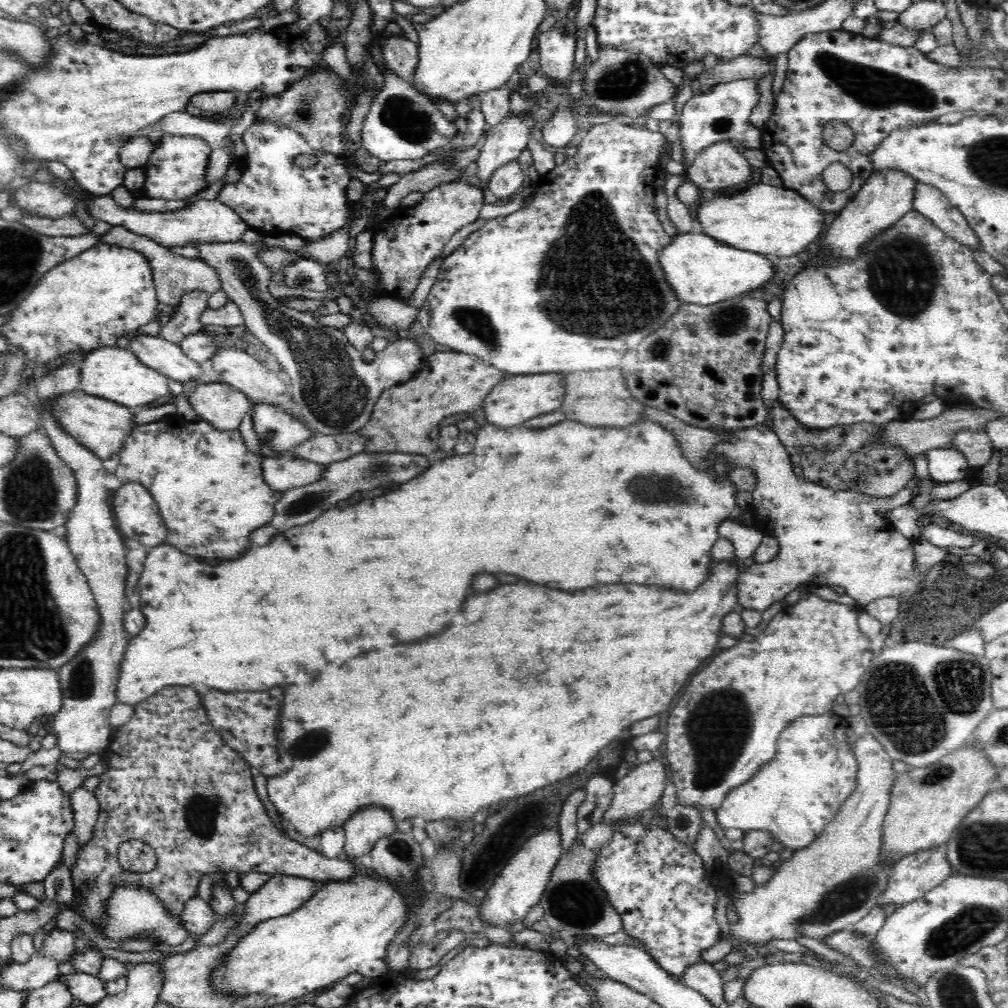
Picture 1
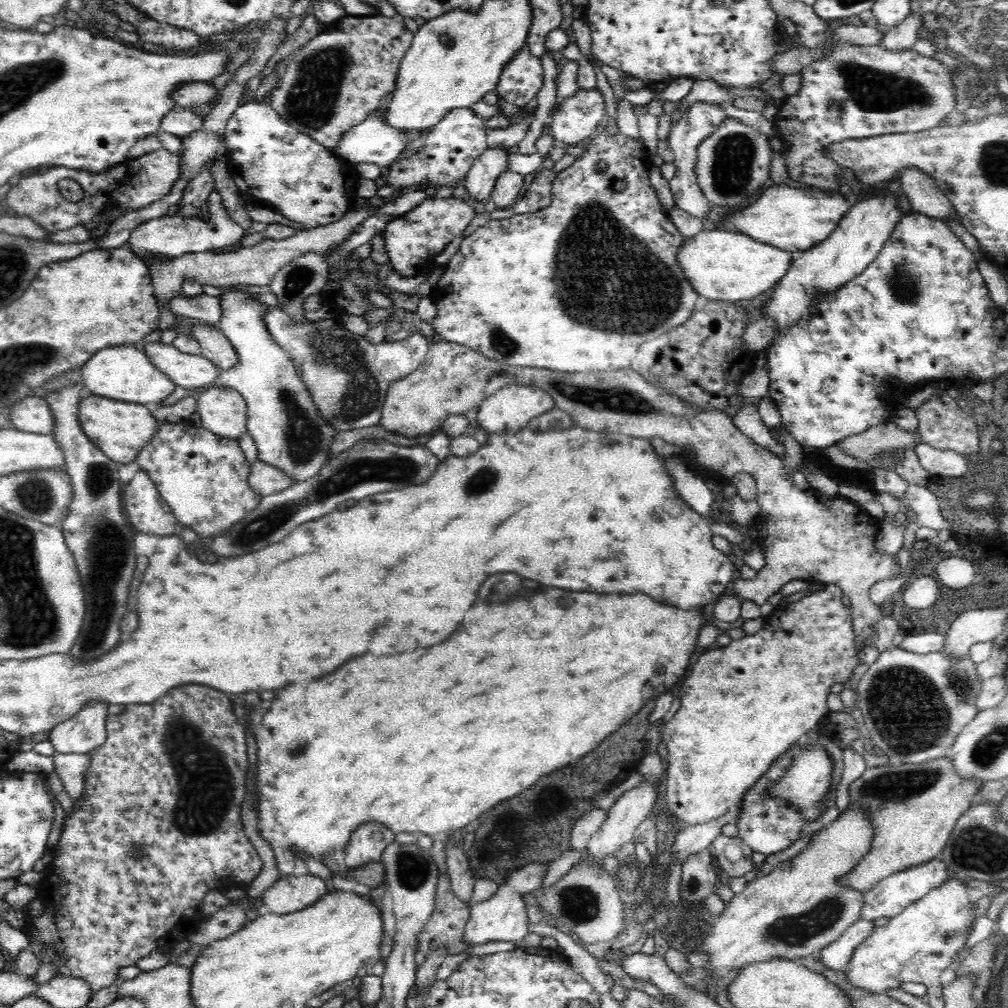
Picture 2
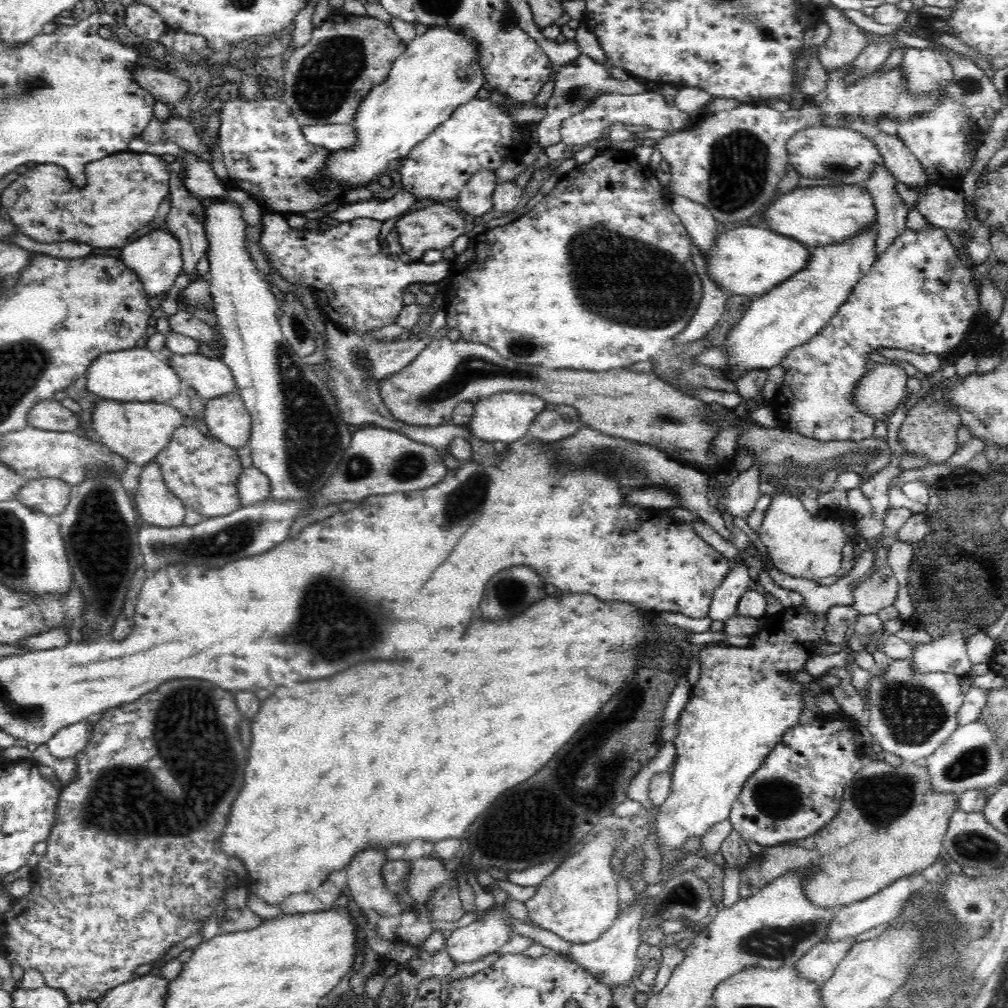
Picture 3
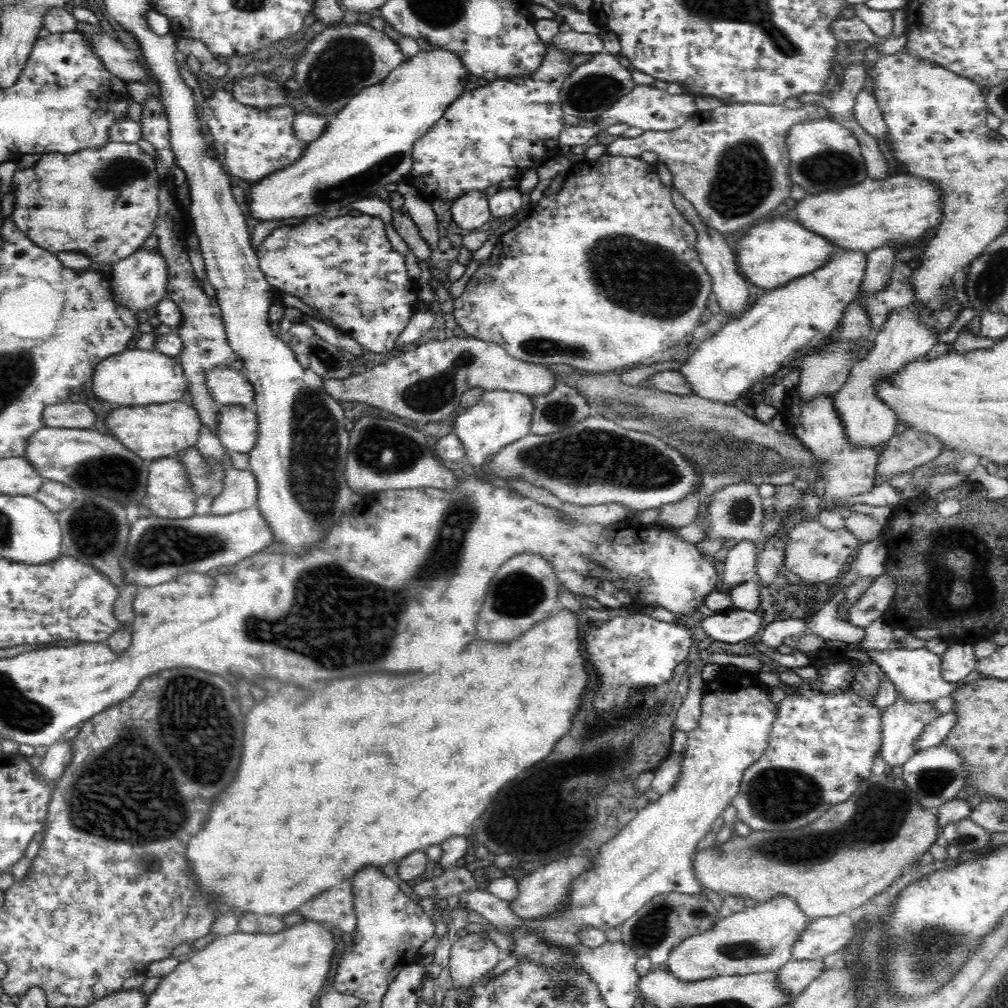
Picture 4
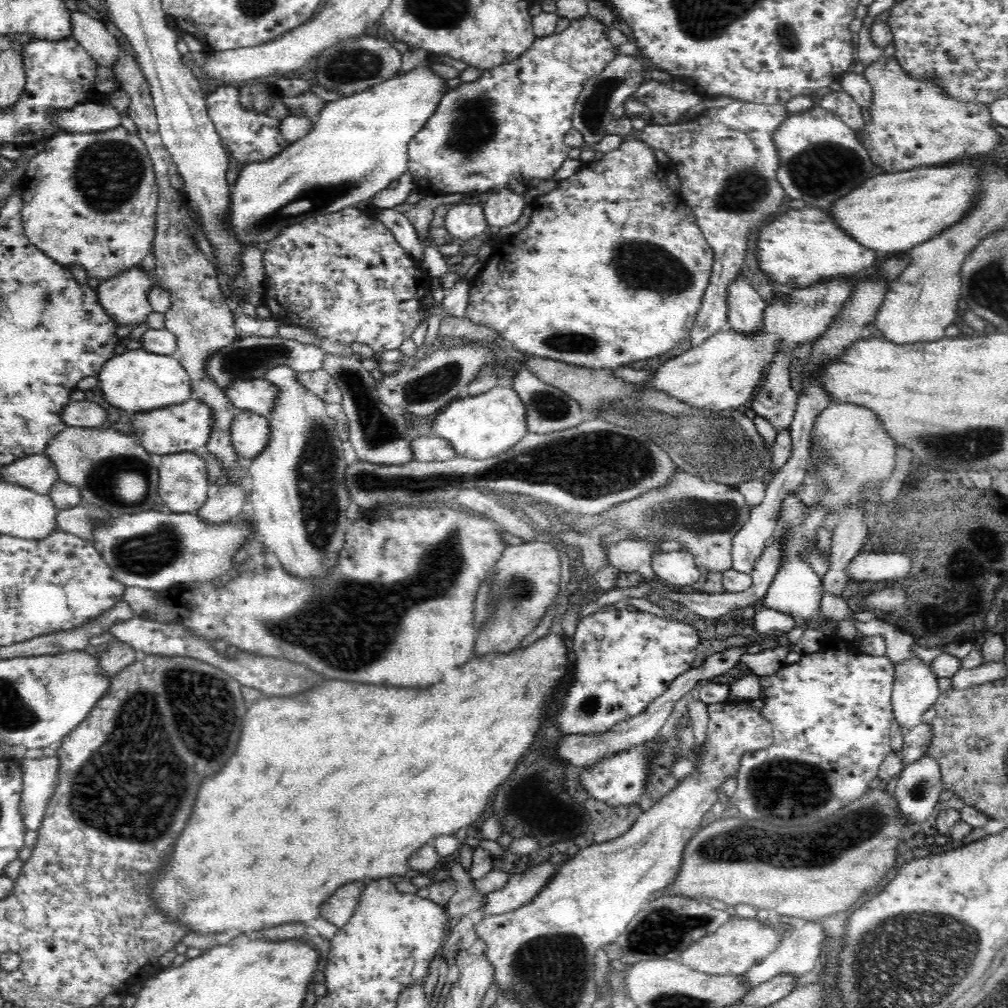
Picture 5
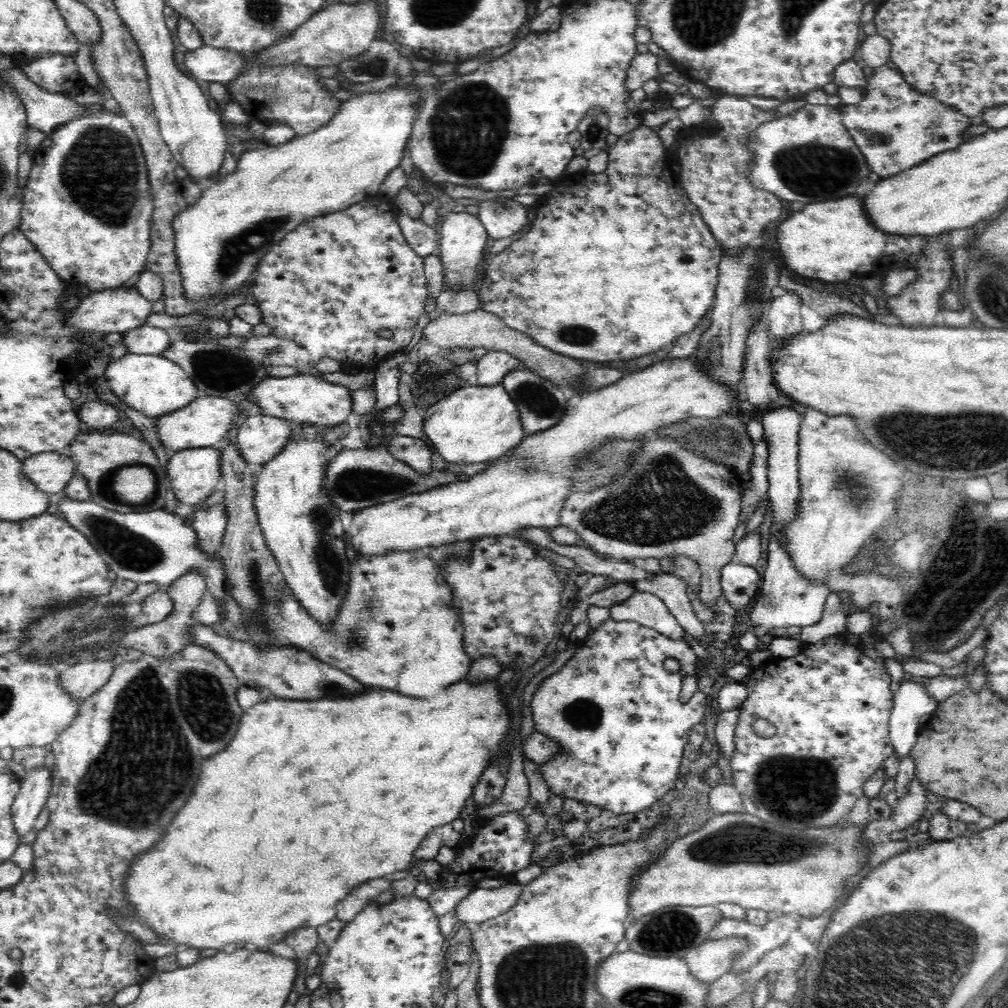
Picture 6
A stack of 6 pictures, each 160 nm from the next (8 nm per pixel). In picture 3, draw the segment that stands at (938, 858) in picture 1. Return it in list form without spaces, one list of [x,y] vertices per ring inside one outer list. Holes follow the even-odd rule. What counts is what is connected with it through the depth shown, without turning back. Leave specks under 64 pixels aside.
[[[909,875],[894,880],[892,884],[888,884],[886,888],[882,888],[882,890],[880,890],[877,895],[872,896],[872,898],[868,897],[864,900],[851,903],[846,907],[835,908],[834,920],[830,922],[830,928],[827,929],[827,933],[821,938],[822,942],[844,940],[844,938],[848,938],[848,936],[858,936],[858,934],[862,934],[862,932],[866,932],[866,930],[870,930],[881,924],[887,922],[892,924],[897,921],[904,908],[904,904],[909,900],[911,894],[918,892],[918,890],[914,891],[914,889],[908,885],[908,877]]]

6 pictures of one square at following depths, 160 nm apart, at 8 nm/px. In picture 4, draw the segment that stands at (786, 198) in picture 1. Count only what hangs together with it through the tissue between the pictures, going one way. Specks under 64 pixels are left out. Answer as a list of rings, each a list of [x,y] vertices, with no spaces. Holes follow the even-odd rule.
[[[893,172],[890,178],[884,178],[884,180],[868,178],[852,187],[824,192],[818,196],[808,196],[808,198],[797,202],[795,210],[797,222],[800,222],[807,230],[824,236],[839,248],[861,250],[867,253],[888,242],[910,246],[921,239],[928,238],[926,234],[930,230],[936,230],[941,224],[943,198],[941,188],[937,184],[930,183],[930,180]]]

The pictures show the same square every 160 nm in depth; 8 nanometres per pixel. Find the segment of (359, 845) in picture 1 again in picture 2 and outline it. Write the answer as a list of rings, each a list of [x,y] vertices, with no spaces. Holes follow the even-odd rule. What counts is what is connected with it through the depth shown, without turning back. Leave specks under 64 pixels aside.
[[[363,822],[358,826],[344,850],[345,868],[360,868],[370,862],[381,862],[388,844],[395,842],[395,832],[379,822]]]

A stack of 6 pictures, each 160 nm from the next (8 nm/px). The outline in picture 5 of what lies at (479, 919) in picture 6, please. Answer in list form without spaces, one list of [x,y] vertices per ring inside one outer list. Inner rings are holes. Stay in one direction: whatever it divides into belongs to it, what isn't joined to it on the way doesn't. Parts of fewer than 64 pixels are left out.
[[[542,863],[520,874],[510,874],[510,880],[500,890],[487,892],[483,898],[483,907],[473,917],[490,916],[516,910],[526,904],[533,896],[548,884],[556,874],[557,867]]]

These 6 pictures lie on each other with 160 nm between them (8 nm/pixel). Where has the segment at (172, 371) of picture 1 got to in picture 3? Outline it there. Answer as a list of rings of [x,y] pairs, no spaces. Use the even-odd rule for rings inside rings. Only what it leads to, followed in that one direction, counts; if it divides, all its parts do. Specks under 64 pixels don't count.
[[[173,354],[168,365],[180,375],[182,387],[191,387],[202,399],[212,400],[224,394],[239,394],[236,379],[222,358],[194,354]]]

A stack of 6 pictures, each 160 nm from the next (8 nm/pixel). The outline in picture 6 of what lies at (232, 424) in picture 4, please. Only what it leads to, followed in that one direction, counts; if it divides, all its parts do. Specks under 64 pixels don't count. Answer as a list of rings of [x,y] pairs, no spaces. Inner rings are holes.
[[[251,415],[240,420],[237,446],[248,464],[270,462],[292,441],[294,426],[286,419],[270,415]]]

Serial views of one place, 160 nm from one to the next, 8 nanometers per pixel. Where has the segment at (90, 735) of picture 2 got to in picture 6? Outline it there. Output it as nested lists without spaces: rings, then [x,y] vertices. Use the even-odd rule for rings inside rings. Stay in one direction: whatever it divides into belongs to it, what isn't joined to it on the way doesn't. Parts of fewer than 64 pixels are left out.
[[[44,765],[30,771],[22,771],[21,789],[11,806],[11,819],[20,839],[34,826],[52,789],[52,772]]]

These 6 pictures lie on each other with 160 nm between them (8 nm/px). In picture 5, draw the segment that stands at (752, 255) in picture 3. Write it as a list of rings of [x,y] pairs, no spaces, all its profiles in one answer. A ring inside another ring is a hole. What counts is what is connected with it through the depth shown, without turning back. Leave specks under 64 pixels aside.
[[[825,208],[790,210],[778,216],[774,222],[762,227],[757,241],[759,266],[764,274],[779,284],[802,288],[812,286],[830,276],[856,279],[874,268],[878,251],[866,248],[835,225],[830,211]]]

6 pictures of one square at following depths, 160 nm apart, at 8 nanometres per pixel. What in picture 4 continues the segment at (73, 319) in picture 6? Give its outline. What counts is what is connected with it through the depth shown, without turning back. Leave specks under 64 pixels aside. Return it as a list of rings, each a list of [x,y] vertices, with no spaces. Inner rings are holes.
[[[143,246],[134,254],[118,260],[111,266],[111,292],[114,301],[124,309],[134,311],[154,307],[160,300],[167,298],[168,267],[165,258],[156,251],[148,251]]]

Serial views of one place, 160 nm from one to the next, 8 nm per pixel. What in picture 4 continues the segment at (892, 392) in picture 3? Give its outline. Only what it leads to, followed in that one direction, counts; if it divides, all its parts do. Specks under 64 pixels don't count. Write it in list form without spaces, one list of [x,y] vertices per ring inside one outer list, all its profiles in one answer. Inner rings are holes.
[[[912,303],[893,310],[884,324],[873,332],[873,347],[857,359],[850,370],[846,384],[834,396],[834,406],[844,425],[850,444],[867,446],[876,451],[882,444],[887,444],[896,432],[896,413],[884,404],[876,394],[876,381],[880,383],[898,372],[905,364],[930,352],[938,343],[938,333],[934,333],[928,325],[920,323],[920,305]]]

